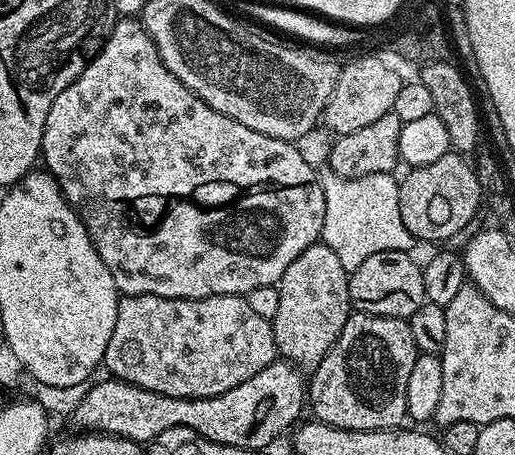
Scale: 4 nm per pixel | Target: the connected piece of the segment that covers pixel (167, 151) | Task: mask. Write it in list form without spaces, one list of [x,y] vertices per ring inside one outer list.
[[[122,16],[100,51],[89,60],[79,79],[59,91],[59,99],[51,103],[51,111],[47,111],[47,127],[43,131],[41,157],[43,165],[45,161],[44,168],[56,177],[62,195],[69,200],[69,205],[85,224],[85,230],[89,232],[89,238],[99,251],[103,263],[107,263],[107,271],[111,271],[111,279],[115,279],[118,294],[126,297],[159,295],[199,299],[224,293],[244,295],[255,287],[277,285],[283,271],[287,271],[287,267],[295,263],[295,259],[299,259],[307,247],[318,244],[325,218],[325,192],[316,171],[297,148],[292,141],[259,135],[259,131],[251,131],[251,127],[235,123],[235,119],[215,111],[203,99],[199,99],[199,95],[195,95],[182,81],[175,79],[171,71],[167,71],[151,35],[140,20]]]

